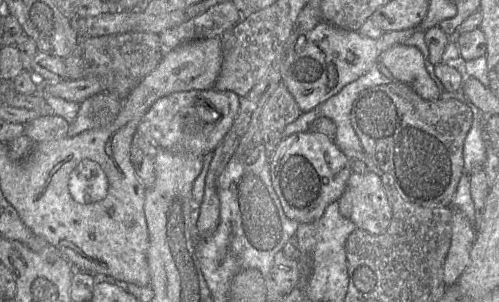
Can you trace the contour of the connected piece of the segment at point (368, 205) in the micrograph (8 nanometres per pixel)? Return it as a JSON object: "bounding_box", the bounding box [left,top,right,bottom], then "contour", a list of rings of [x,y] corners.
{"bounding_box":[342,171,393,235],"contour":[[[372,171],[366,174],[352,172],[342,196],[349,196],[352,204],[350,219],[358,229],[372,235],[381,235],[387,231],[392,222],[393,209],[382,178],[379,175]]]}

